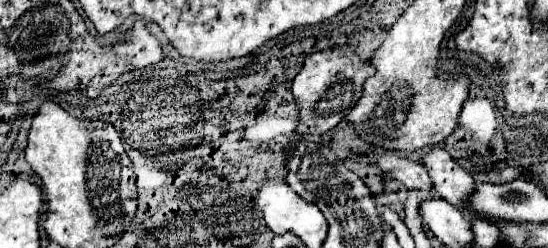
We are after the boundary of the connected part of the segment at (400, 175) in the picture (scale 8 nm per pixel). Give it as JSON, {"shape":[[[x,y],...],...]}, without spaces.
{"shape":[[[384,154],[378,158],[378,166],[386,176],[402,182],[408,190],[426,190],[426,192],[432,190],[432,180],[422,164],[392,154]]]}

